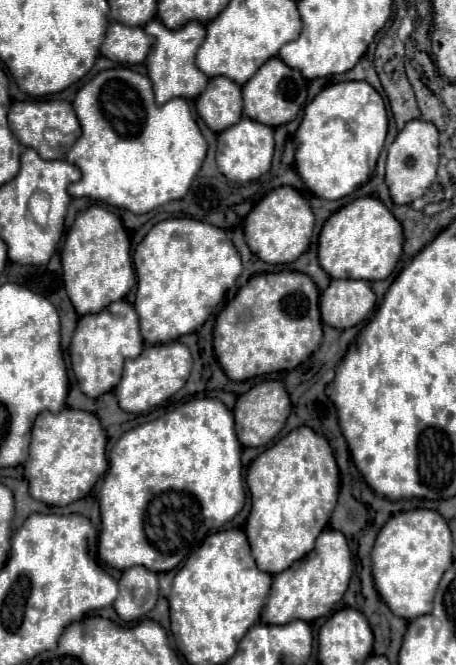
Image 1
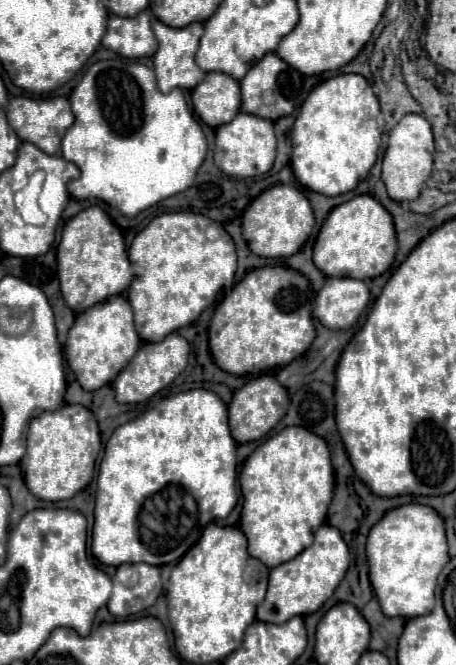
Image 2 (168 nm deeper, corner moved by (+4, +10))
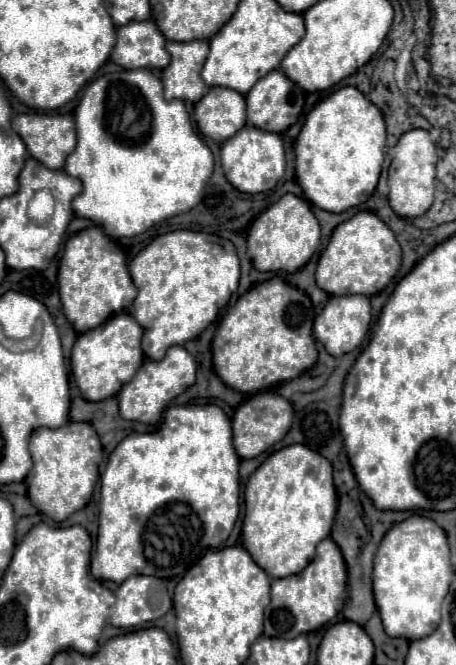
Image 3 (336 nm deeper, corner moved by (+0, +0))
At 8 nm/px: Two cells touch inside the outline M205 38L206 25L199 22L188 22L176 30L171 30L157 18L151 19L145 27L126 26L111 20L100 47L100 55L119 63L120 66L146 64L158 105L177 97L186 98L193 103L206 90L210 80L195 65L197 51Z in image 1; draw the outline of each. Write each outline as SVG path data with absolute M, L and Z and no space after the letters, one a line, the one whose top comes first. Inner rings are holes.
M156 18L145 24L144 29L154 39L154 47L145 64L153 85L156 103L162 105L177 97L186 98L191 103L195 102L196 98L206 90L210 80L195 65L197 51L206 38L206 25L188 22L176 30L171 30Z
M110 21L106 30L100 55L120 66L142 65L154 47L154 39L144 27L126 26L117 21Z

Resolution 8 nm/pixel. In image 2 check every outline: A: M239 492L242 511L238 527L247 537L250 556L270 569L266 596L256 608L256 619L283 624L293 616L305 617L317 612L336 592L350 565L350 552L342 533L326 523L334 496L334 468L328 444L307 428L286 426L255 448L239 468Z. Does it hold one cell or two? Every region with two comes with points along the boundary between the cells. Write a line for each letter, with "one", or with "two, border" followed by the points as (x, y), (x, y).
A: two, border (325, 523), (314, 532), (311, 543), (297, 555), (269, 568)

